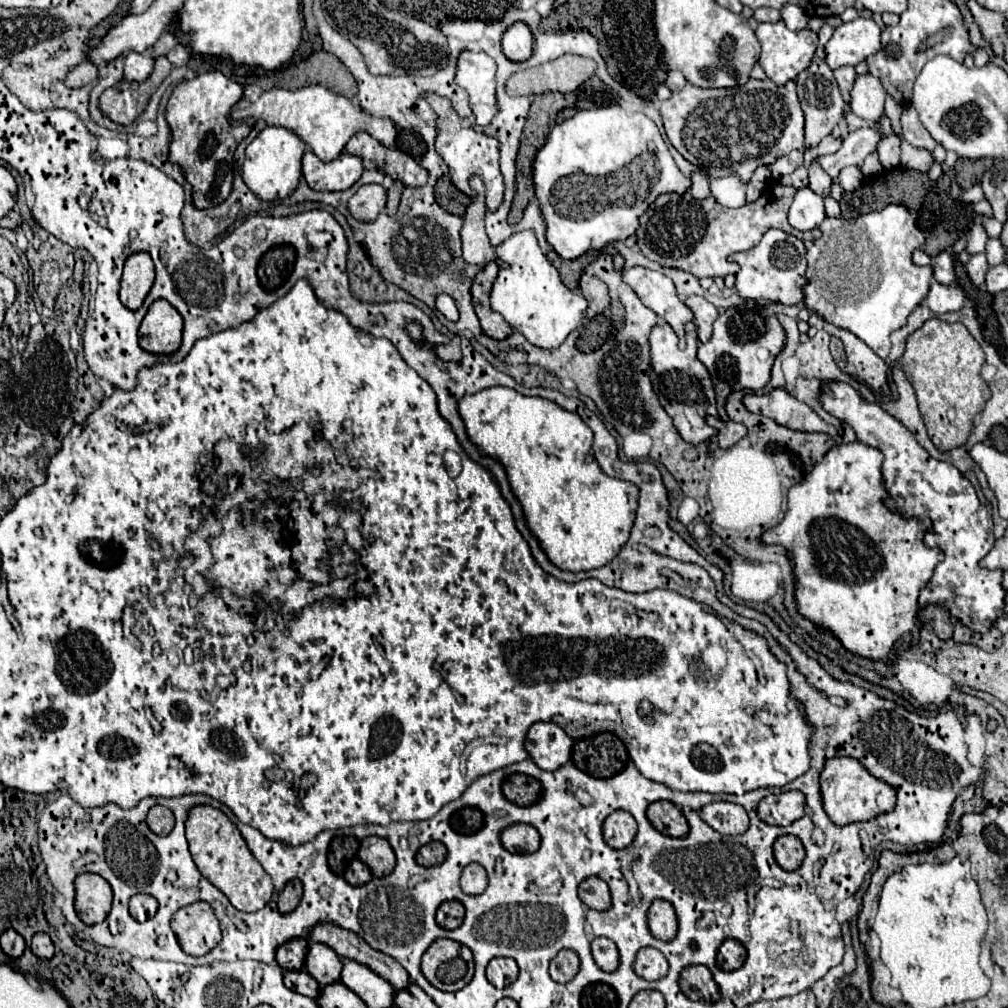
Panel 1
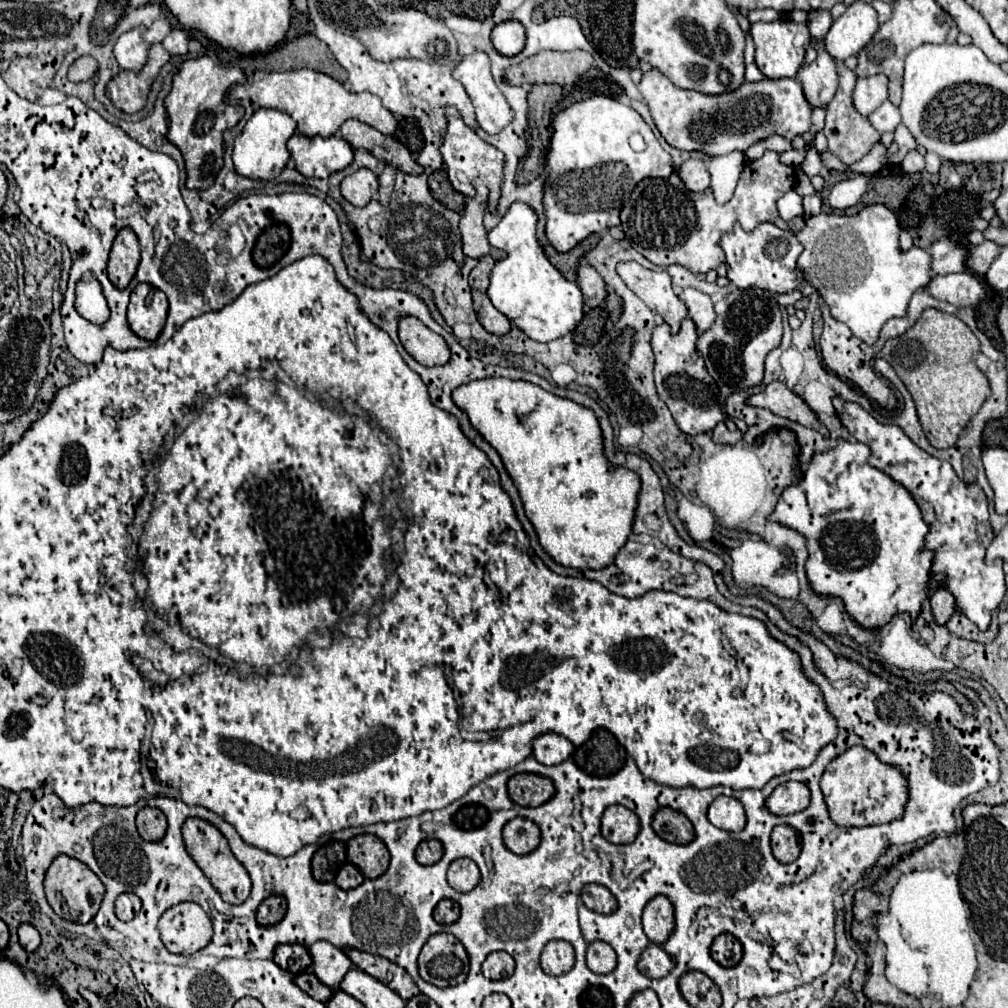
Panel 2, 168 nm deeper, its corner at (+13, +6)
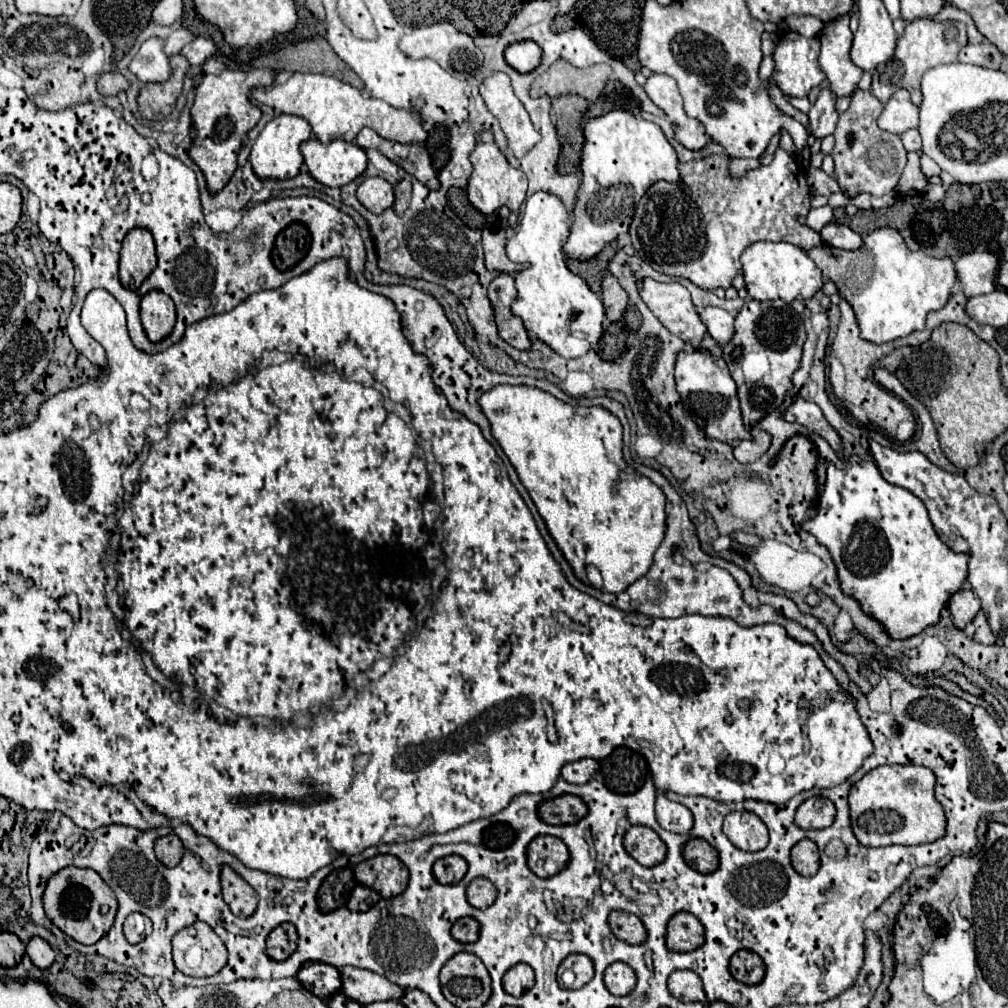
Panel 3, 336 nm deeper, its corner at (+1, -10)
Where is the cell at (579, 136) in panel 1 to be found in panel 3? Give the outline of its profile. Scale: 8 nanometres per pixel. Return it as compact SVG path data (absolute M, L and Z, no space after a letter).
M612 110L598 118L592 118L584 124L584 146L580 156L580 192L576 196L574 220L570 228L570 236L564 244L564 254L574 260L590 260L594 258L608 242L616 240L620 234L626 234L636 210L636 204L644 196L644 192L658 180L676 182L678 180L678 160L670 142L664 138L662 130L646 120L634 118L626 110Z

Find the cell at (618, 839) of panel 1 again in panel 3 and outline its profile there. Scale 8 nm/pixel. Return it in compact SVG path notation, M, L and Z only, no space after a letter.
M632 826L624 834L624 848L642 866L656 866L666 856L666 844L646 826Z

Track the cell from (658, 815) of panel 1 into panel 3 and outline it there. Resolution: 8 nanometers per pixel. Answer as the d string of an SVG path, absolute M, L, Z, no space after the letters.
M690 838L684 846L682 856L688 866L692 866L702 874L712 872L718 866L718 852L702 838Z

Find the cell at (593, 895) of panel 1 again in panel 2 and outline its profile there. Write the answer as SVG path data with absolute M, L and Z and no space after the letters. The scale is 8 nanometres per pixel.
M588 884L588 888L584 888L582 892L582 900L590 910L600 914L612 914L618 908L618 902L612 892L600 884Z

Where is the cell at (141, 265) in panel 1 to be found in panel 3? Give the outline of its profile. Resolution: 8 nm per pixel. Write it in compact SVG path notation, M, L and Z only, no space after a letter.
M134 228L126 234L120 252L120 282L128 290L138 290L140 284L156 268L154 240L148 230Z

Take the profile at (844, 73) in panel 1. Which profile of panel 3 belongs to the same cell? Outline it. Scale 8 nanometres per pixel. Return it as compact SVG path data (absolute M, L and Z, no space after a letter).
M856 90L850 100L850 108L840 114L840 120L834 130L836 146L832 158L838 172L838 184L846 190L848 196L858 192L868 192L872 196L884 196L892 192L902 176L906 164L906 150L900 142L900 136L884 132L878 128L876 118L882 112L882 102L870 90Z

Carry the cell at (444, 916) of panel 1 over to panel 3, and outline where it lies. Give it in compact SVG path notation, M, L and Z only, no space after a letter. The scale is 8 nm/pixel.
M460 918L452 926L452 936L458 942L476 942L480 934L480 924L474 918Z

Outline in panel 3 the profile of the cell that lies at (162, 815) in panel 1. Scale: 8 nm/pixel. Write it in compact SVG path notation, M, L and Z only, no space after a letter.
M166 834L160 836L154 844L156 850L156 858L164 864L164 866L176 866L184 854L184 846L182 840L176 834Z

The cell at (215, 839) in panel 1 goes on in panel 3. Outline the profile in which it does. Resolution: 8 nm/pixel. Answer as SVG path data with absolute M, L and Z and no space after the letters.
M222 864L220 886L222 886L224 902L230 906L230 910L232 910L238 918L248 918L248 916L254 914L254 910L256 910L256 906L258 906L258 894L256 894L254 888L252 888L242 876L238 876L228 864Z

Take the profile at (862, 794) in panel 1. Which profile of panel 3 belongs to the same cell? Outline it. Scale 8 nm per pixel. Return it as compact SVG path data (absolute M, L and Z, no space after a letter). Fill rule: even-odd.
M884 764L880 768L870 770L864 774L850 790L848 804L850 804L850 824L852 832L862 846L890 846L890 844L926 844L934 842L944 836L944 812L942 806L934 798L934 782L936 776L932 770L924 766L910 766L910 764ZM886 814L894 814L892 818L884 818Z

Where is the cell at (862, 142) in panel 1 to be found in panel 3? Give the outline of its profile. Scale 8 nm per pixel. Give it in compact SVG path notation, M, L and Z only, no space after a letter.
M916 128L900 134L900 138L902 138L902 144L904 144L904 148L906 148L908 152L910 152L910 150L920 150L920 146L922 146L922 140L920 140L920 134L918 134Z

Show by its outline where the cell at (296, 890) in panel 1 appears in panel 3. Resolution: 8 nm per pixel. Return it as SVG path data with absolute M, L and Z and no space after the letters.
M284 922L268 934L268 942L266 942L268 956L272 960L286 960L296 950L296 942L298 942L296 928L290 922Z

